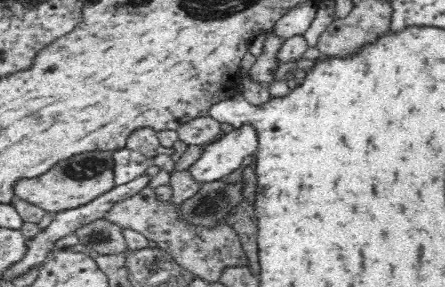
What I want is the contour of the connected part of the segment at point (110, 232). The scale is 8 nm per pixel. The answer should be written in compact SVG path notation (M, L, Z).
M104 218L79 227L75 235L79 235L79 243L100 255L119 255L129 252L122 227L109 223Z

